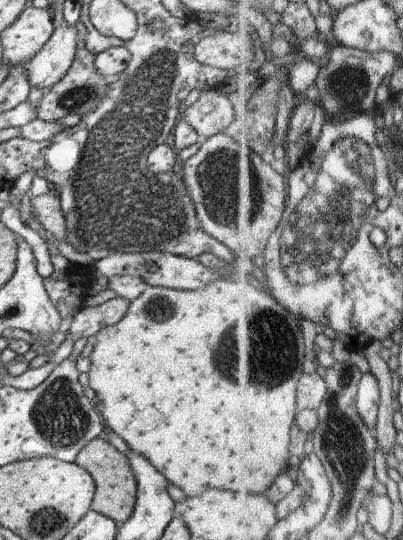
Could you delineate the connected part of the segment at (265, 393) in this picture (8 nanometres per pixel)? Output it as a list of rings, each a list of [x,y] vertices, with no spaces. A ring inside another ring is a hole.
[[[239,275],[237,277],[223,277],[220,276],[217,282],[212,282],[209,286],[206,286],[203,290],[198,291],[182,291],[175,289],[168,289],[165,287],[154,287],[148,285],[147,288],[140,294],[139,298],[136,298],[131,302],[128,313],[113,326],[108,326],[102,329],[96,336],[96,344],[94,344],[94,350],[90,354],[91,359],[90,371],[88,376],[90,377],[89,387],[94,390],[96,397],[94,399],[95,410],[103,417],[104,424],[107,427],[107,431],[113,431],[116,433],[133,452],[143,455],[151,464],[158,470],[169,484],[173,484],[180,490],[184,491],[186,497],[196,497],[203,494],[207,489],[227,489],[235,491],[236,493],[266,493],[268,490],[275,486],[276,480],[283,474],[289,471],[294,471],[290,465],[290,458],[292,458],[292,430],[296,426],[297,419],[301,414],[299,406],[299,386],[304,377],[304,366],[308,362],[308,344],[306,344],[306,336],[304,336],[304,320],[296,314],[292,314],[286,306],[282,306],[282,303],[274,297],[269,288],[260,278],[252,278],[247,275]]]

